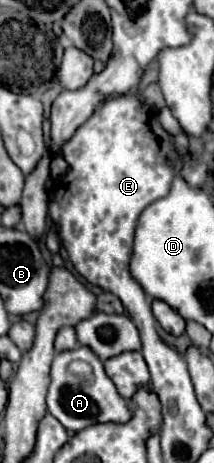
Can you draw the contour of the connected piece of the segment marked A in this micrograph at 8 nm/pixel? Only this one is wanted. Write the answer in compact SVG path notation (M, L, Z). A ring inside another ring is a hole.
M85 345L71 349L71 351L61 351L55 355L53 359L53 367L51 367L51 385L49 385L49 393L47 393L47 407L49 413L67 429L67 431L83 431L91 425L97 423L127 423L133 413L129 409L129 403L117 393L113 381L107 377L101 359ZM71 361L85 361L91 365L93 369L93 381L91 383L83 383L75 373L69 373L69 363Z

